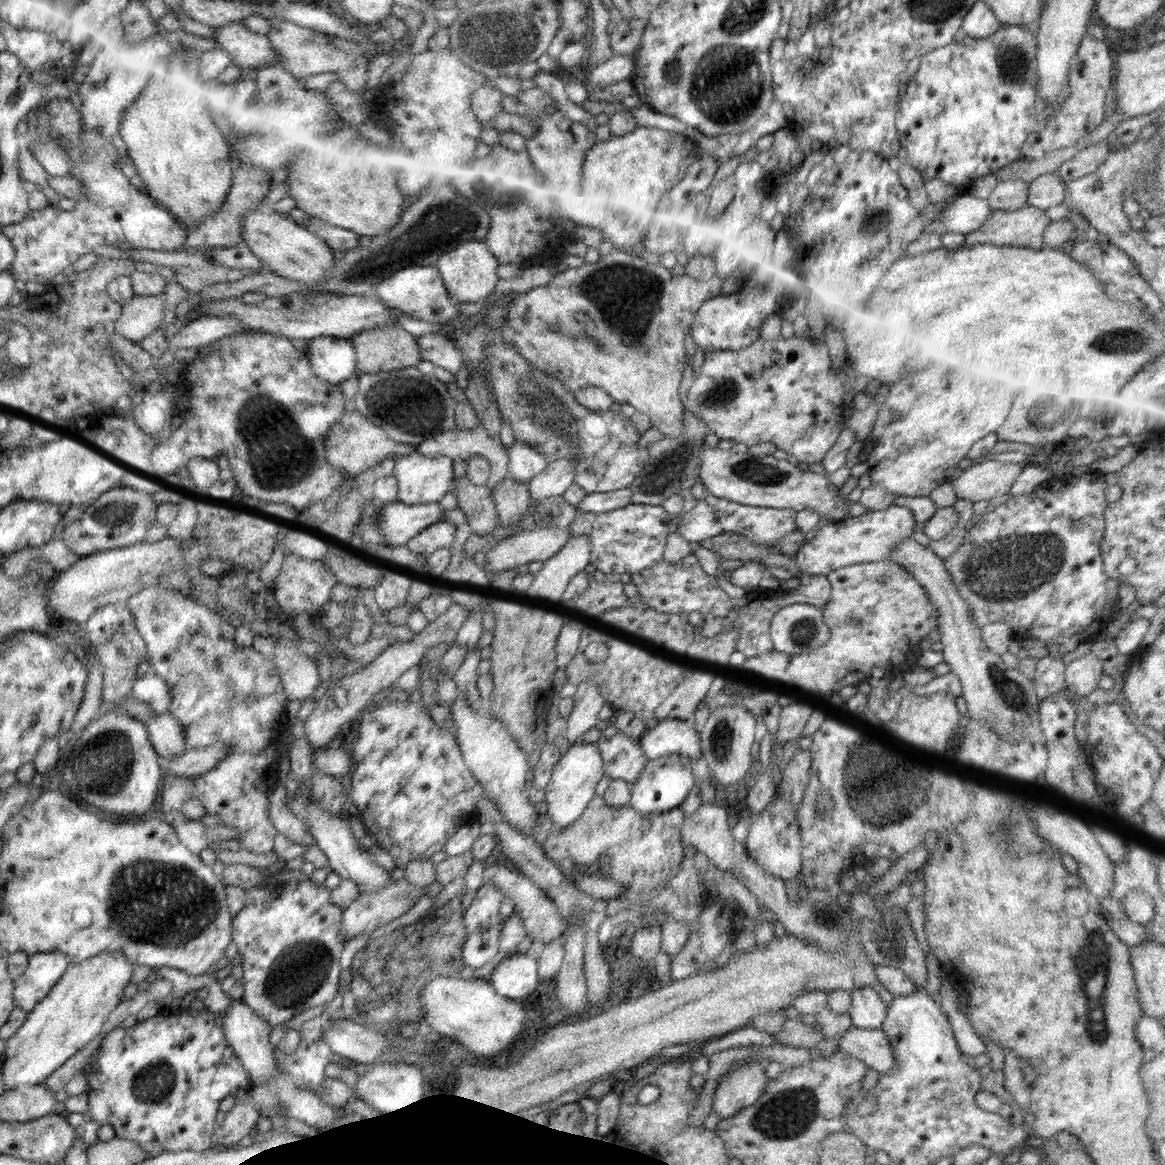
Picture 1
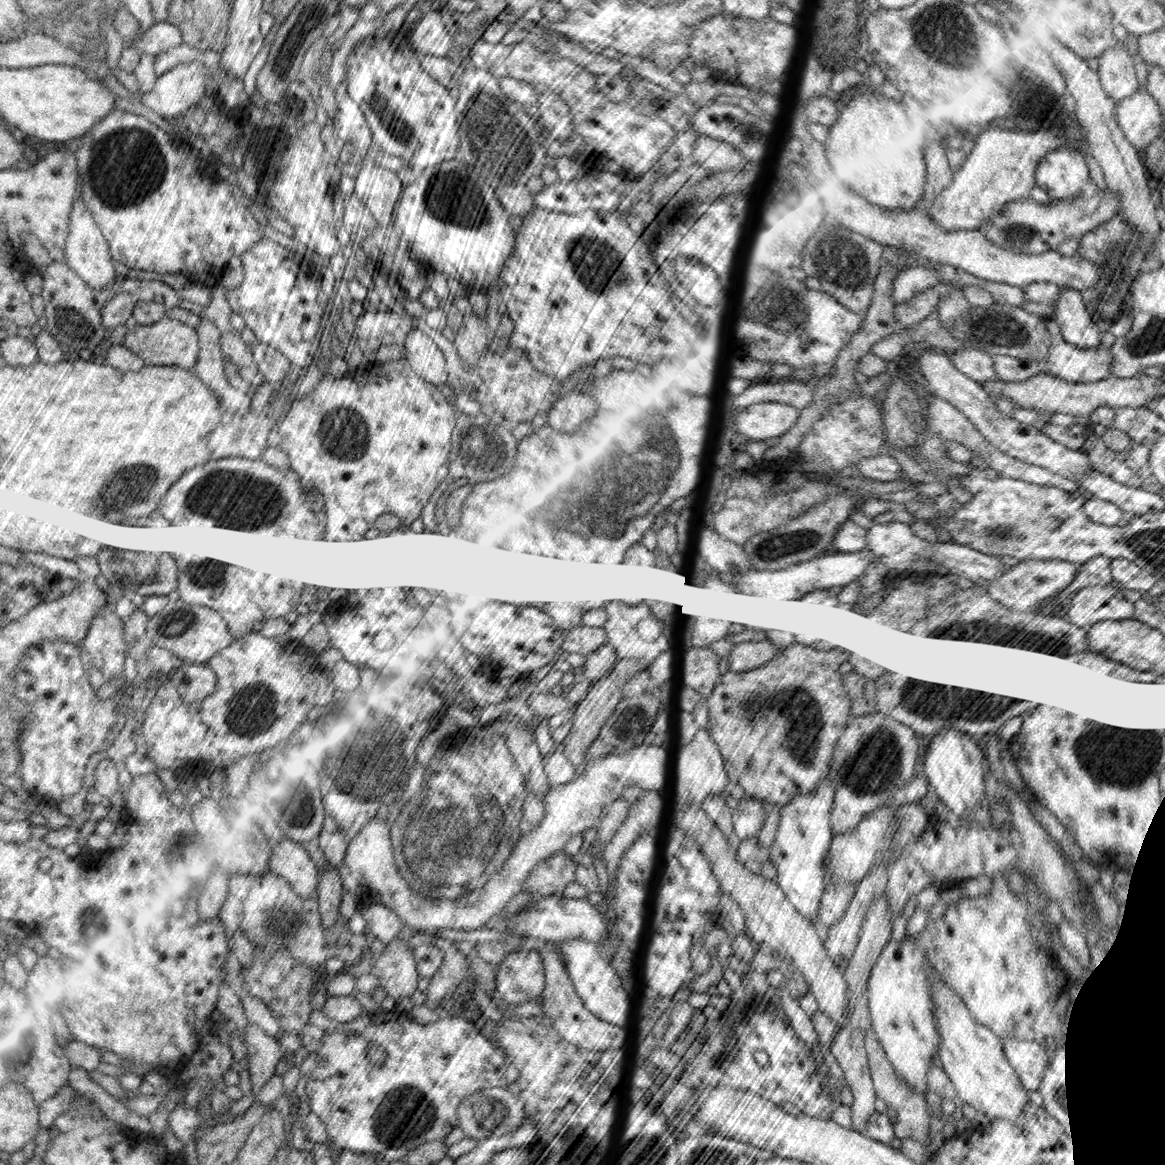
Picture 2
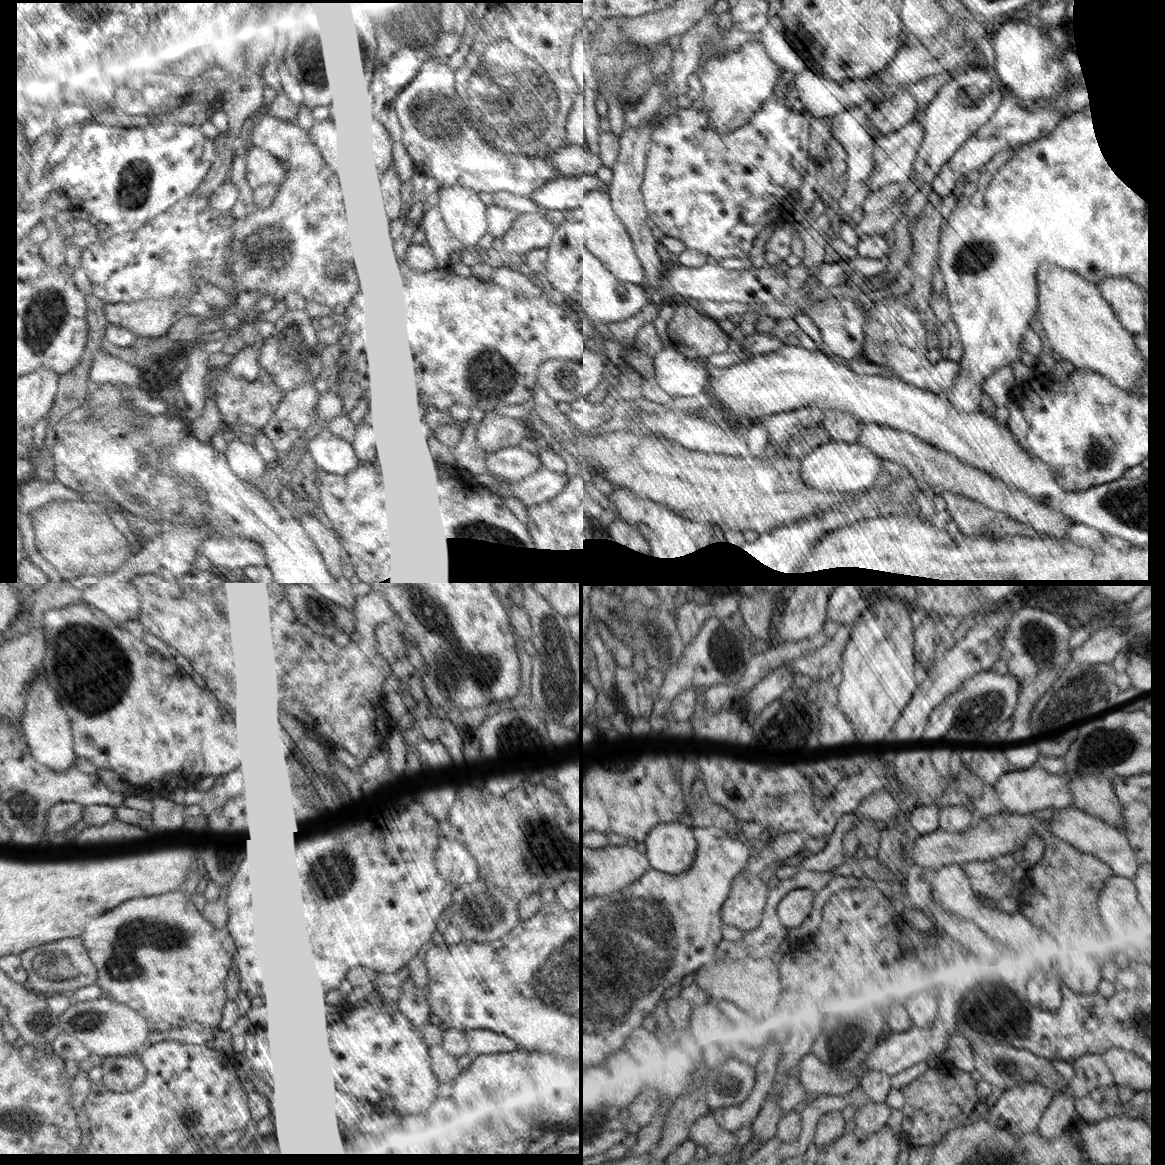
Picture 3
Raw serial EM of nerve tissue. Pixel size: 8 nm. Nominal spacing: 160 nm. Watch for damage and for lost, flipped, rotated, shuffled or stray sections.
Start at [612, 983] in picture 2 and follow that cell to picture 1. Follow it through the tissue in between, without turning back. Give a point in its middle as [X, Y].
[577, 773]

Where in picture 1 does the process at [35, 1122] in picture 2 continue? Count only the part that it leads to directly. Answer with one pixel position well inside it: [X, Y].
[1155, 972]

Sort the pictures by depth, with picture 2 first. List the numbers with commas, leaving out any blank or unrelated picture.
2, 3, 1

